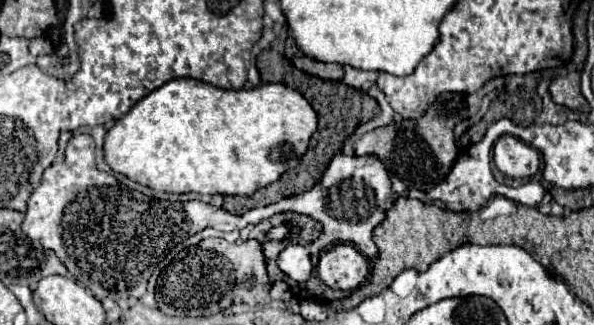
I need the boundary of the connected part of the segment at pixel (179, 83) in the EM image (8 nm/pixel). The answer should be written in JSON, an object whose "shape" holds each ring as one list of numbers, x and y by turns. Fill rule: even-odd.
{"shape":[[174,79,142,97,116,121,104,139,104,161,112,171,156,191,178,195,252,195,260,187,274,183,284,171,298,165,316,131,316,123,316,113,308,101,282,83,228,91,196,79]]}

